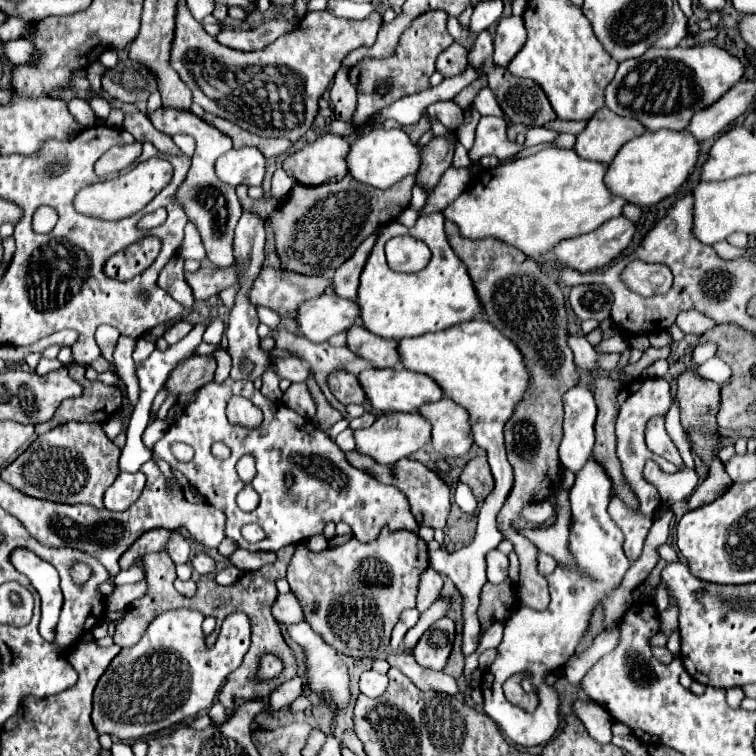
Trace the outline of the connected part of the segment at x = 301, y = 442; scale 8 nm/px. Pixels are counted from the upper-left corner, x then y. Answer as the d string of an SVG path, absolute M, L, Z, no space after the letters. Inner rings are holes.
M226 378L222 384L210 380L198 392L194 402L190 402L182 418L170 424L166 434L156 442L154 450L160 458L168 460L170 466L176 466L188 482L192 482L204 502L220 508L226 514L226 536L232 538L244 550L280 550L286 544L298 544L300 540L308 540L314 534L322 534L326 522L346 520L360 542L370 542L378 538L382 526L390 526L392 530L410 530L418 532L418 522L410 512L408 500L396 492L394 486L380 484L366 472L350 466L344 458L344 452L318 430L308 418L300 416L286 404L278 404L268 400L250 380L232 380ZM232 396L244 396L254 406L264 412L264 420L258 428L244 428L228 422L226 404ZM174 442L184 442L194 448L194 460L182 464L174 458L170 446ZM224 442L232 454L226 460L220 460L212 454L212 444ZM244 454L254 456L256 460L256 476L250 482L252 488L260 496L260 506L252 512L242 512L236 504L236 494L244 488L244 482L236 474L238 458ZM286 476L294 478L292 488L286 488ZM396 492L396 494L384 494ZM296 500L296 506L294 506ZM244 524L258 524L264 530L264 540L258 544L250 544L242 538L240 528Z

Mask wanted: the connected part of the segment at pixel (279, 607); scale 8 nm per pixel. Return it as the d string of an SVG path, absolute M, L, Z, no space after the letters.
M292 592L278 594L278 598L276 598L274 606L272 606L272 614L282 624L292 624L292 622L304 620L302 608L300 608L300 604L298 604L298 600L296 600L296 596Z

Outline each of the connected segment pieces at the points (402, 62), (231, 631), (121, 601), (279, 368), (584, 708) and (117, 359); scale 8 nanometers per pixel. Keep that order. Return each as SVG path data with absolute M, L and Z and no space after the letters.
M432 10L420 14L408 30L404 30L400 44L394 52L394 56L384 58L384 60L362 60L360 64L354 66L358 82L354 82L358 90L358 108L354 114L354 124L364 126L372 114L378 110L390 106L392 102L400 100L402 96L418 94L426 88L430 88L430 76L436 72L436 58L440 52L444 52L454 38L446 30L446 12Z
M188 608L164 612L148 626L136 646L120 650L94 690L92 724L98 734L136 740L168 730L212 706L226 676L242 664L250 646L250 620L244 612L230 614L212 648L204 644L202 620L200 612Z
M146 579L141 581L140 587L130 587L128 590L114 590L113 593L108 596L106 608L112 610L112 612L116 612L116 610L124 610L132 600L136 600L138 596L144 596L146 591Z
M280 358L276 362L276 374L290 382L304 382L308 378L308 370L298 358Z
M574 700L572 704L576 718L584 724L584 728L588 730L588 734L600 742L600 744L608 744L612 738L610 726L612 726L612 716L608 716L608 712L604 708L600 708L600 704L592 704L590 700Z
M121 335L113 354L113 362L118 374L126 384L128 397L132 404L138 404L138 378L134 374L134 360L132 354L136 346L136 340Z

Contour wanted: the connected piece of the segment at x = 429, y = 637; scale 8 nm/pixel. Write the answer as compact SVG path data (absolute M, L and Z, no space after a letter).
M450 618L436 620L412 648L412 656L424 668L444 670L454 646L456 624Z

